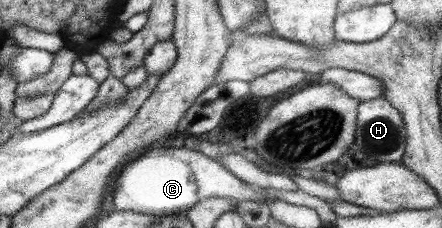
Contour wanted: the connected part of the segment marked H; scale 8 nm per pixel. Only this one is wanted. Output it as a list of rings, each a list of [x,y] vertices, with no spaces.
[[[383,96],[377,99],[360,101],[357,105],[357,117],[355,117],[355,133],[353,143],[358,151],[373,157],[375,163],[395,162],[399,163],[405,147],[406,129],[401,120],[401,114],[393,108]]]

